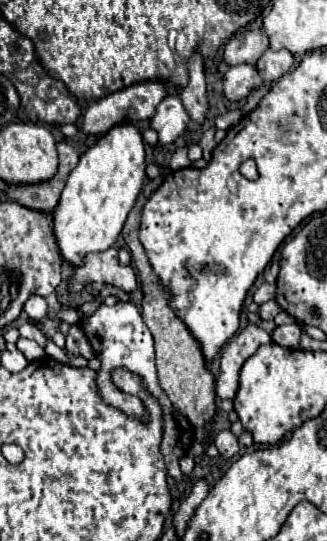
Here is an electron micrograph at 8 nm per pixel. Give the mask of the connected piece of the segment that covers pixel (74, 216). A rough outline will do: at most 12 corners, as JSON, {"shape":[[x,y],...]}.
{"shape":[[133,124],[85,150],[53,212],[69,268],[115,244],[143,188]]}

